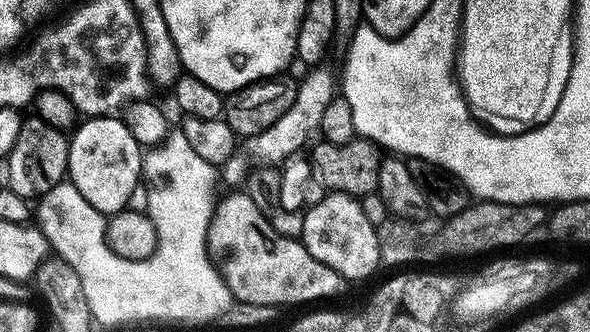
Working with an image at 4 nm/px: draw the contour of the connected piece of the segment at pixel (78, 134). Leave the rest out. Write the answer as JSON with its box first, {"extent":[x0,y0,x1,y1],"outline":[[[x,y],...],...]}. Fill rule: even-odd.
{"extent":[68,116,142,216],"outline":[[[88,116],[71,131],[68,140],[68,177],[74,188],[105,216],[117,214],[142,186],[142,147],[120,116]]]}

